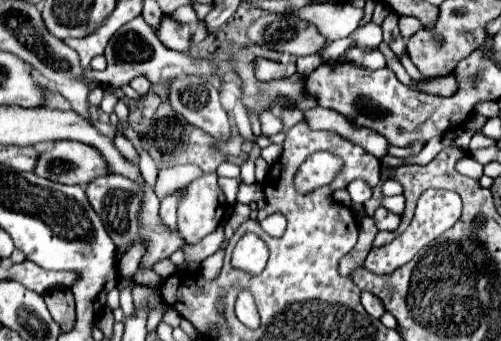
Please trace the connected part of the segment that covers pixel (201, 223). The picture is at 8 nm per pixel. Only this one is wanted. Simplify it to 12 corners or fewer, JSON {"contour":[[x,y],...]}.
{"contour":[[216,173],[184,187],[178,231],[188,243],[212,233],[224,217]]}

